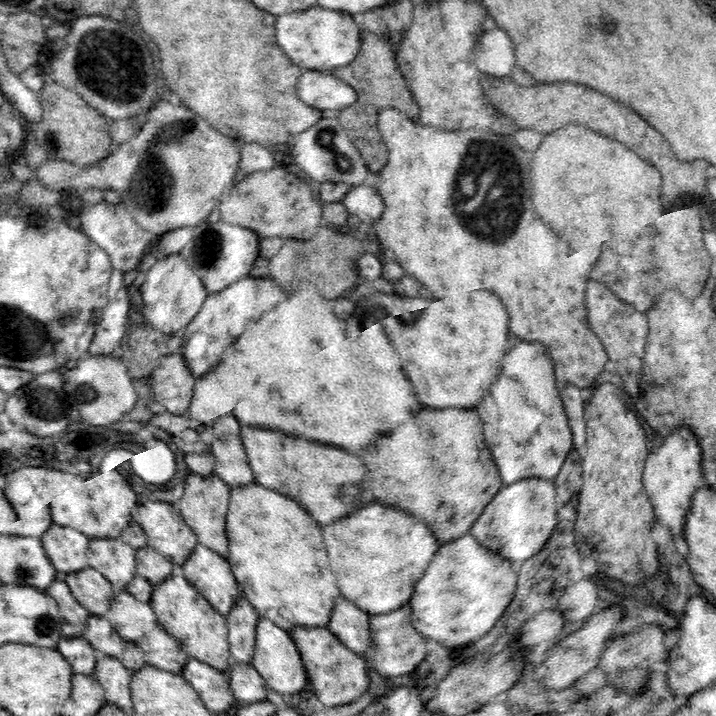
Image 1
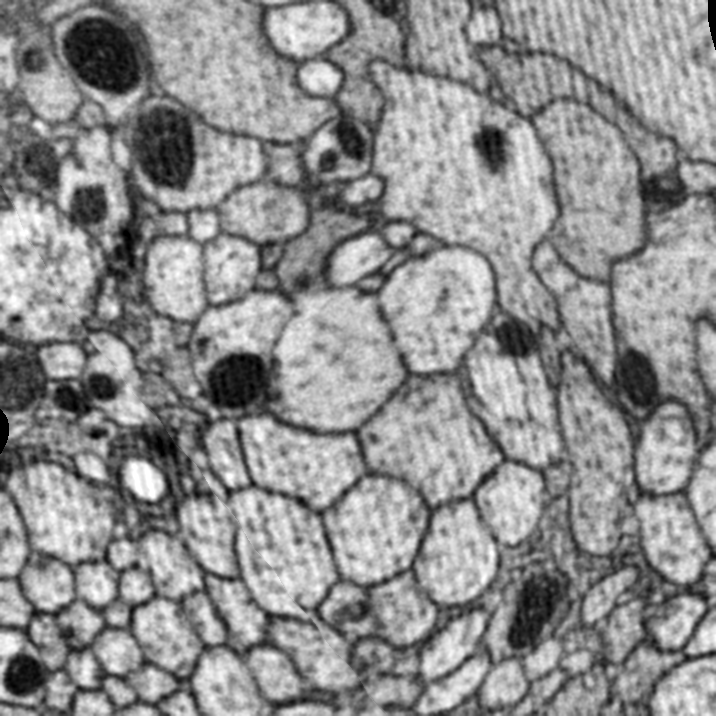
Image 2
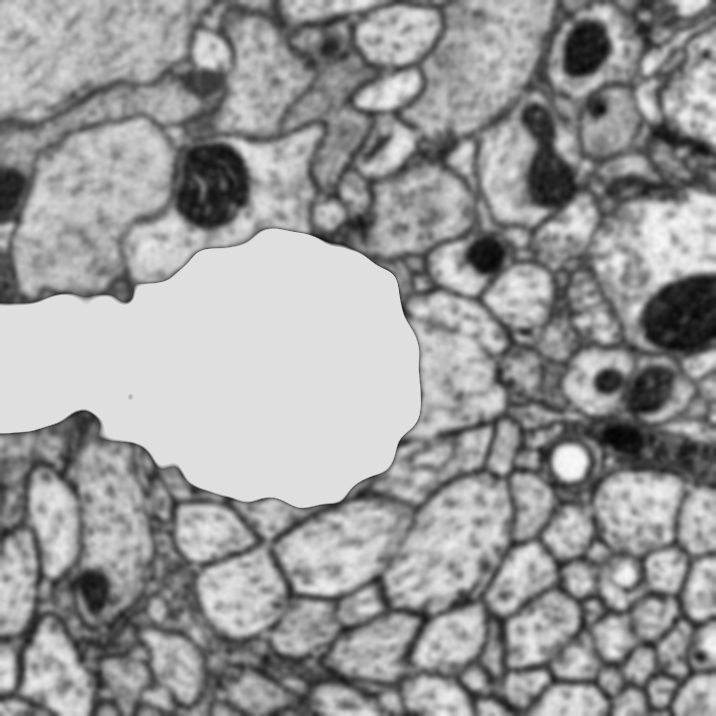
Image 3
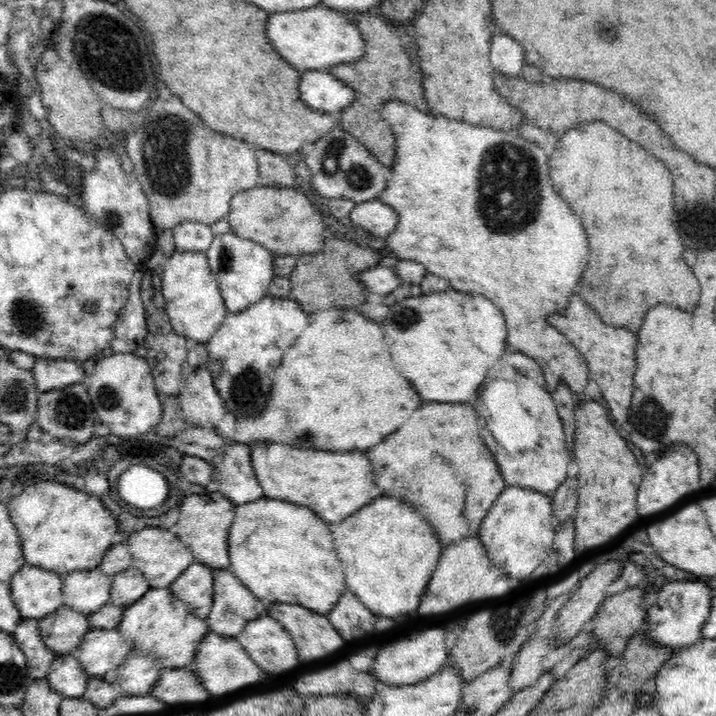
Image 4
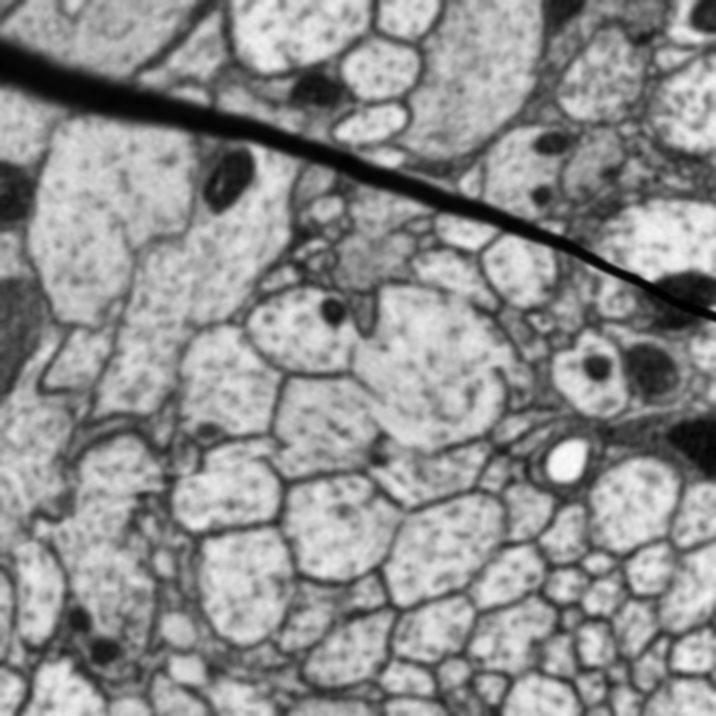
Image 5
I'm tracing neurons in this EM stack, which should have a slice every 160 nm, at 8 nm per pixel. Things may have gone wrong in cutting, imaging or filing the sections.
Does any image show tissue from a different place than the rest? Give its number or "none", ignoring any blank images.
none

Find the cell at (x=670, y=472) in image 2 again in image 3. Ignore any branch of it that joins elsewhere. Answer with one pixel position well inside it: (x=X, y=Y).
(x=53, y=511)

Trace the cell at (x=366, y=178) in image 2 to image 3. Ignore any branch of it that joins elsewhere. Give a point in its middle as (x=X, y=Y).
(x=326, y=217)

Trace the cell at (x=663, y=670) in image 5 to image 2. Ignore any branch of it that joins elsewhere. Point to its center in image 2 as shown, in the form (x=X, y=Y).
(x=45, y=631)

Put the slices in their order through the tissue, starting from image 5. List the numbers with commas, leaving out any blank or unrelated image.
5, 3, 1, 4, 2

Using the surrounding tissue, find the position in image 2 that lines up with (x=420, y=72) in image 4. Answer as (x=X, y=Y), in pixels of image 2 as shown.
(x=413, y=49)

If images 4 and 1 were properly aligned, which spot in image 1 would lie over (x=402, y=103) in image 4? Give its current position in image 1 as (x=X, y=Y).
(x=383, y=95)

